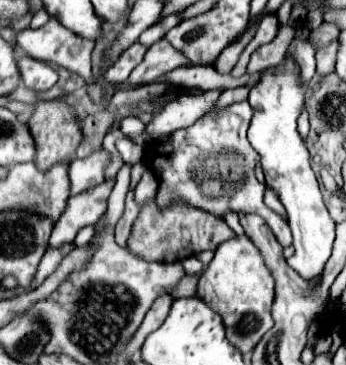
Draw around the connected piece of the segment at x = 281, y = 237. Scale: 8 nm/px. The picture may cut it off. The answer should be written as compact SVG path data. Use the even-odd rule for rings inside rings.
M248 102L230 104L218 112L202 116L192 128L176 130L166 142L150 144L146 148L146 164L150 170L156 172L160 180L158 204L166 206L172 200L182 200L190 206L204 208L220 218L228 210L256 212L266 220L282 246L292 246L290 224L284 216L276 214L264 204L264 174L258 154L246 138L250 118L252 108Z

